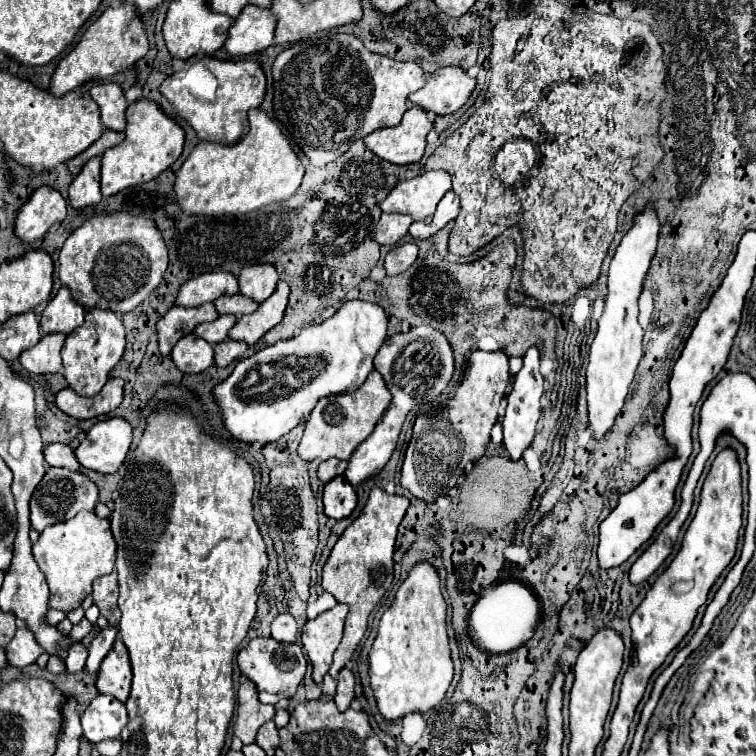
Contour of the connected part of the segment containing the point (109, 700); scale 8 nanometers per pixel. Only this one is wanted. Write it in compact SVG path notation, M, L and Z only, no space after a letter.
M99 694L81 716L83 736L93 744L101 740L119 738L127 722L129 714L125 712L125 704L115 696L107 694Z

